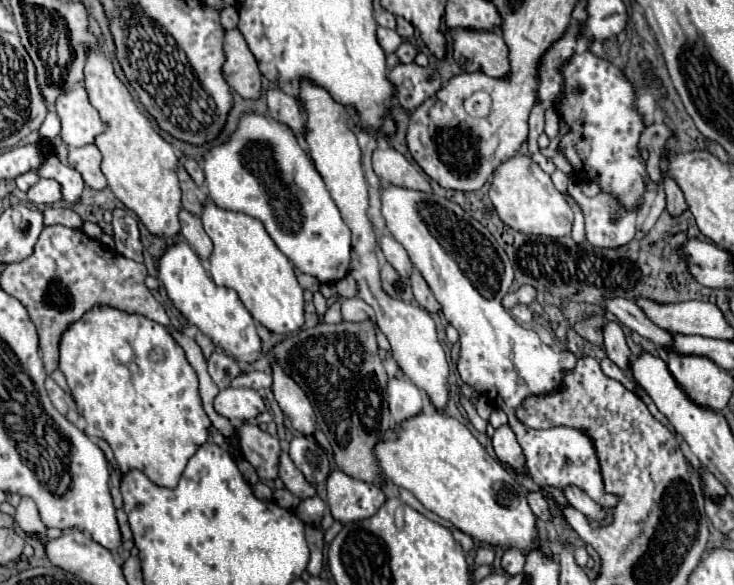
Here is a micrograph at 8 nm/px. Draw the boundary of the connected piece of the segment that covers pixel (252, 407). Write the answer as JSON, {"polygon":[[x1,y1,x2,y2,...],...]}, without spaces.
{"polygon":[[227,388,217,394,215,410,231,422,249,422,265,412,265,402,255,390]]}

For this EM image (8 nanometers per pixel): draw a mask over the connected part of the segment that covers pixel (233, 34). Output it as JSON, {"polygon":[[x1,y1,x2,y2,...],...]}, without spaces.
{"polygon":[[239,30,225,32,223,48,227,54,223,72,231,90,241,94,243,98,251,98,251,100,259,98,261,96,261,72,257,68,257,62,251,50,247,48,245,38,239,34]]}

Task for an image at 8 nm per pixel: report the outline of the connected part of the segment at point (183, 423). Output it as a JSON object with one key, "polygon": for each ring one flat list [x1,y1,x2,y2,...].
{"polygon":[[95,306,85,312,61,334,59,370,67,378,77,412,87,420,85,434,103,438,111,446,123,474,137,468,159,486,175,486,191,454,209,438,211,422,201,406,197,374,187,362,183,348,163,324,141,314,129,314,111,306]]}

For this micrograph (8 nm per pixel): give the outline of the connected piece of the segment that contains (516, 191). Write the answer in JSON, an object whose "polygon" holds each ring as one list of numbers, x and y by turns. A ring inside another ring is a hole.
{"polygon":[[515,154,515,158,509,158,507,162,503,162,503,166,499,166,499,170,495,170,489,188,489,198,499,220,517,232,549,238,563,238,571,234,571,206,553,186,549,174,545,174,527,154]]}

